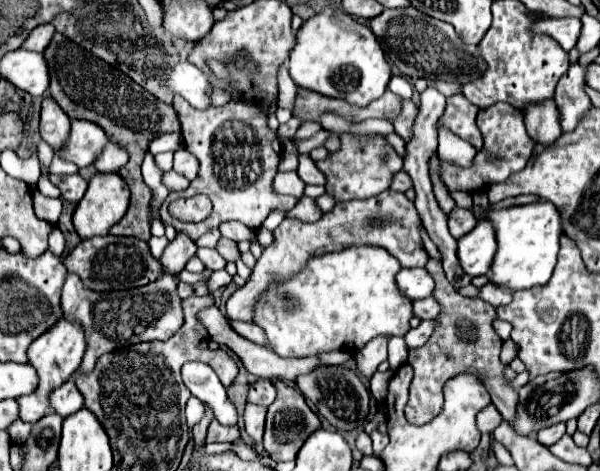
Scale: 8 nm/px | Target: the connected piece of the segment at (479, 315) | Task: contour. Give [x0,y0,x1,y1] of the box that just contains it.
[405,260,517,424]

